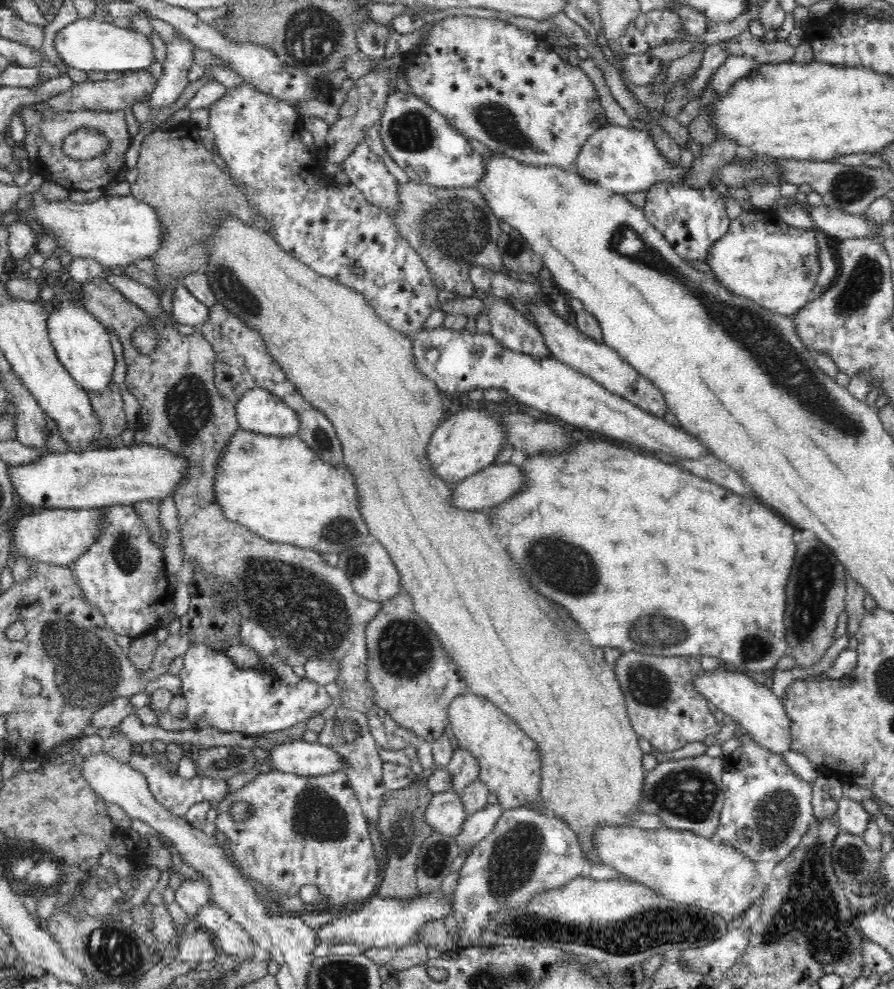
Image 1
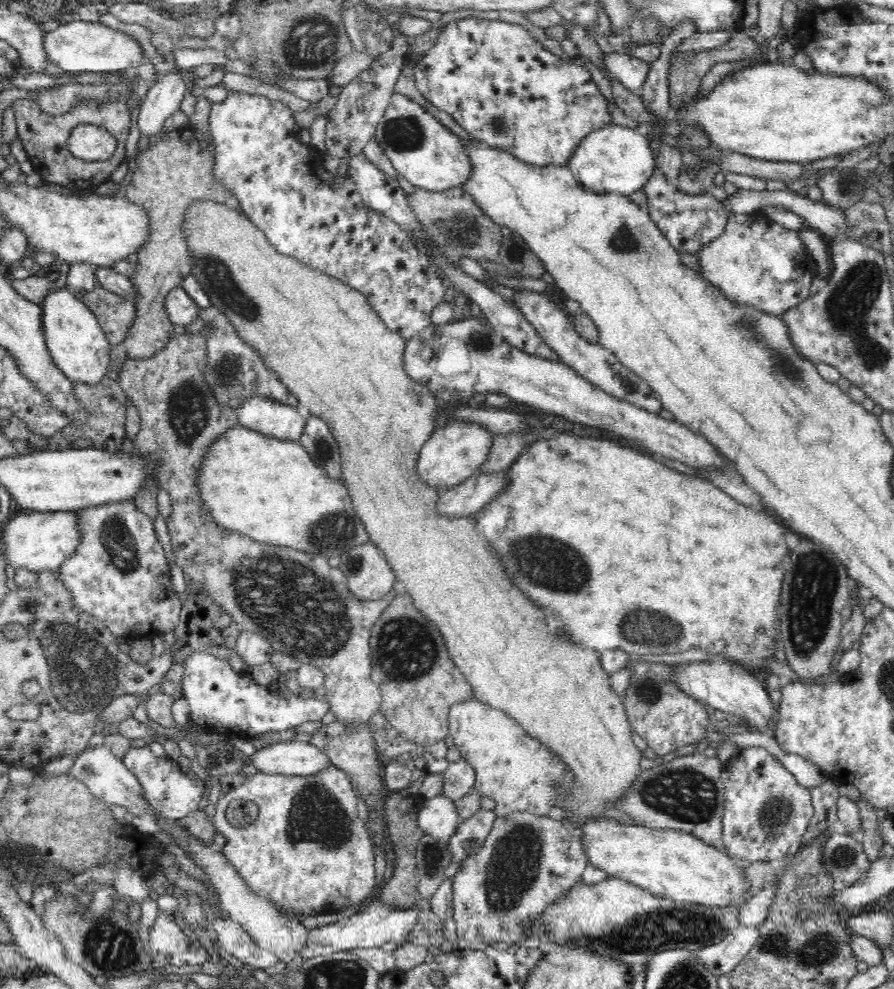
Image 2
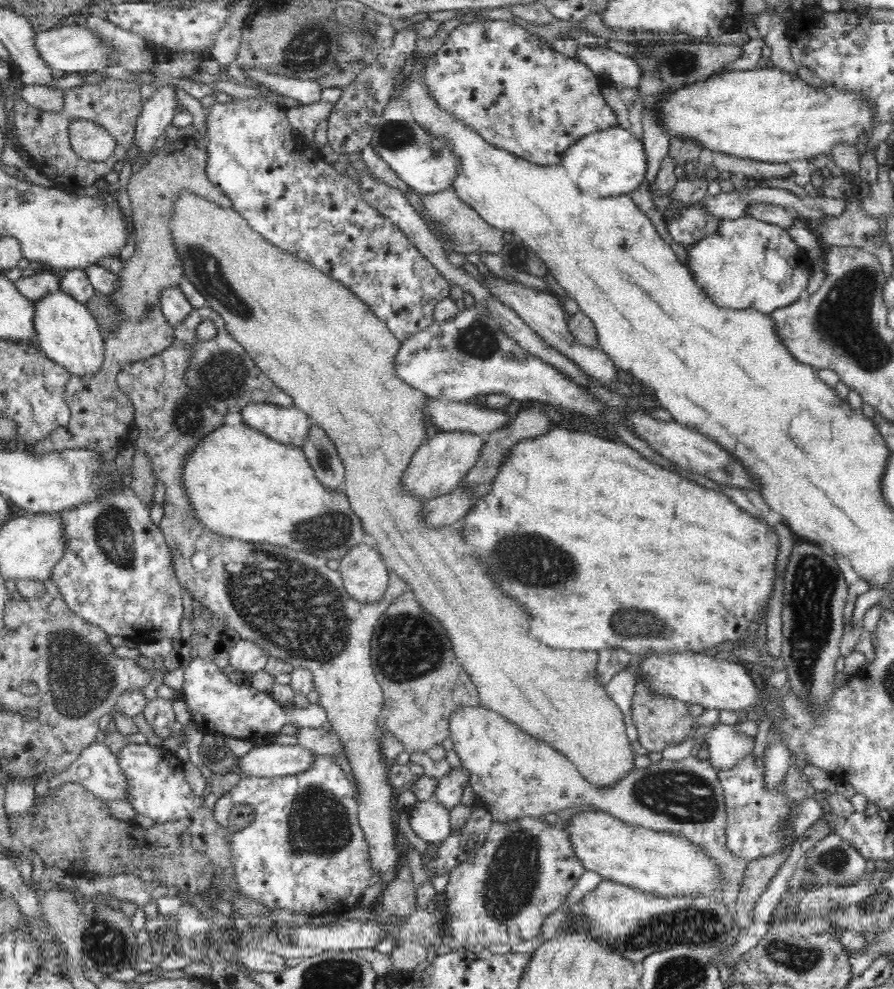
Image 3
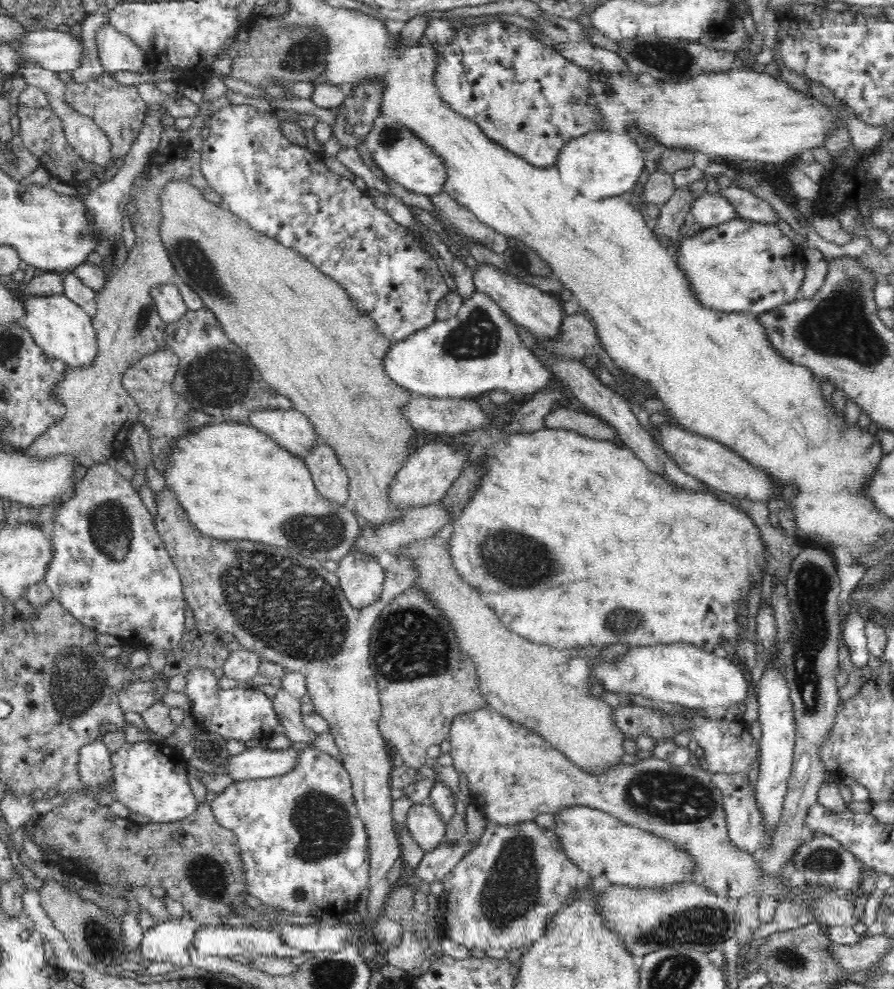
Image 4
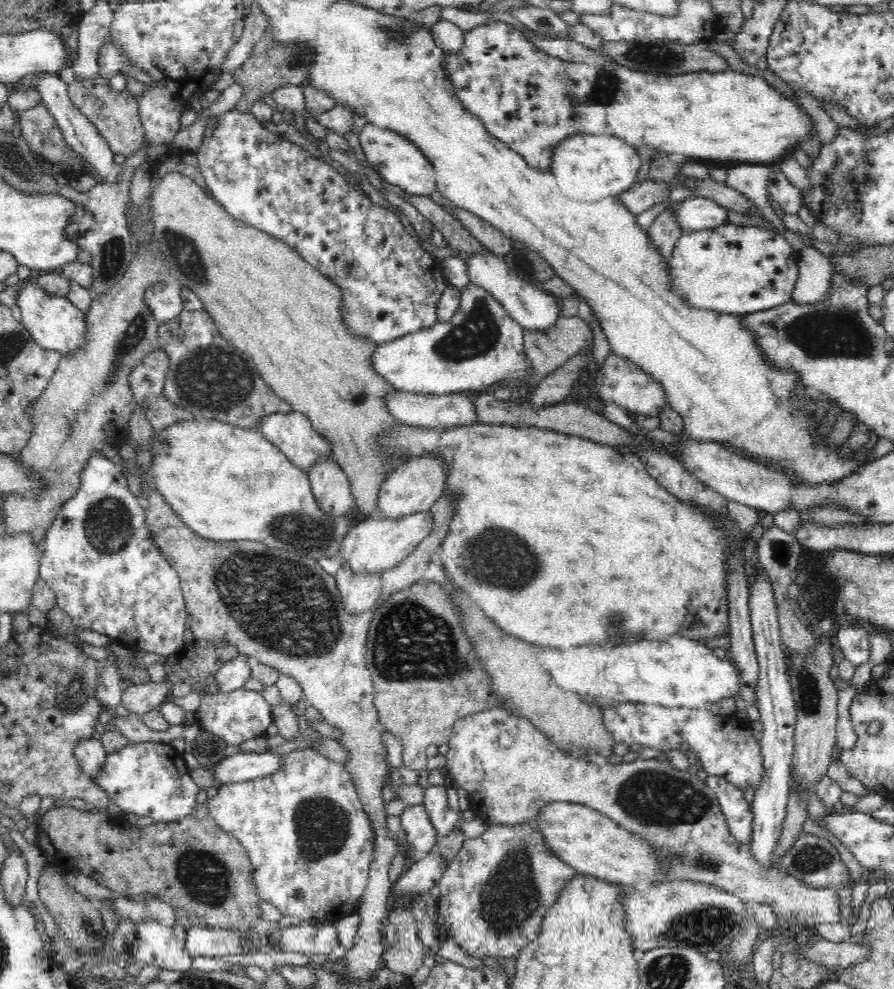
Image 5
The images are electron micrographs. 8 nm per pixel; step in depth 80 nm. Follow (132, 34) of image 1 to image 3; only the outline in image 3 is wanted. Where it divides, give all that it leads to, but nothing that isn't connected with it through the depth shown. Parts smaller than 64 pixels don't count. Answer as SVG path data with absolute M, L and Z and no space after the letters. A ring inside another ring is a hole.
M68 25L52 27L50 30L38 31L34 34L34 50L40 54L39 58L51 69L62 72L82 72L82 70L98 70L111 64L111 50L98 39L88 27Z

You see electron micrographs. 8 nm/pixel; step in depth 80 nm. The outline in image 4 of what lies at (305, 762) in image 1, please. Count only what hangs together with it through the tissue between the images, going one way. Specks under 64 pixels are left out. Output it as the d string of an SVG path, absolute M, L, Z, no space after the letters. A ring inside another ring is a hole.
M290 748L246 749L242 754L231 756L226 764L226 775L232 778L233 782L281 776L294 769L297 764L297 754L296 750Z

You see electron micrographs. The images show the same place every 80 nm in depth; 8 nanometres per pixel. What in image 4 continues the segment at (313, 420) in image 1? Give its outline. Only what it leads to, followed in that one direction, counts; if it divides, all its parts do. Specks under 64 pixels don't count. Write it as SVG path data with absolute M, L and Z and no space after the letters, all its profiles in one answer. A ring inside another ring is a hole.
M319 439L304 461L316 490L328 503L338 506L350 504L349 476L332 447Z

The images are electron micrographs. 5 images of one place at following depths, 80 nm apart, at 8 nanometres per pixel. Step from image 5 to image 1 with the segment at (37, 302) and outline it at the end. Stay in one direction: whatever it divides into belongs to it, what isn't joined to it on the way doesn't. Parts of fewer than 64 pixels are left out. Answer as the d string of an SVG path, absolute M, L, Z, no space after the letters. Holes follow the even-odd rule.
M65 288L52 298L56 300L56 306L53 307L52 312L49 311L47 330L58 360L80 388L96 392L106 391L108 384L111 384L116 364L109 332L82 305L82 302L74 301L72 294Z

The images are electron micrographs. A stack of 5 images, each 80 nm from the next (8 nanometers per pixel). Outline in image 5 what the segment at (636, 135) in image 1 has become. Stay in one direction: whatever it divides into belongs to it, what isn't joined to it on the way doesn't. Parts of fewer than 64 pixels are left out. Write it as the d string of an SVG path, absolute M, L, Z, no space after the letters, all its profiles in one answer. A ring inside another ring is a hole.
M574 134L562 138L550 150L550 168L563 195L586 202L596 202L606 197L616 197L637 182L640 156L636 149L614 135Z

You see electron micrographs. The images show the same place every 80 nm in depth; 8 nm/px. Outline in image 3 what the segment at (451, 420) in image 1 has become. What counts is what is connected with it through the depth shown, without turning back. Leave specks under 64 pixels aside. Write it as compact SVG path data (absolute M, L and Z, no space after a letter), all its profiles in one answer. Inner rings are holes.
M439 431L431 433L426 441L415 450L410 464L402 472L402 478L400 478L402 493L408 493L408 495L426 502L454 491L462 480L462 476L466 476L470 468L478 462L484 442L485 437L477 435L475 432Z

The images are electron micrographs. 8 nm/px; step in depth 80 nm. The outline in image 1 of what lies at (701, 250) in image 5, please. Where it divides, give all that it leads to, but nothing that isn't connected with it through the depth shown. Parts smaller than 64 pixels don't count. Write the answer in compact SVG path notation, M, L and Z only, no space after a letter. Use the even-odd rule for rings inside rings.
M757 207L749 211L742 210L739 216L730 220L726 234L711 244L704 262L714 273L714 280L722 284L730 293L740 298L750 299L762 309L786 317L798 313L798 310L808 302L808 297L819 280L821 270L816 229L808 231L790 227L778 219L773 209L763 210Z

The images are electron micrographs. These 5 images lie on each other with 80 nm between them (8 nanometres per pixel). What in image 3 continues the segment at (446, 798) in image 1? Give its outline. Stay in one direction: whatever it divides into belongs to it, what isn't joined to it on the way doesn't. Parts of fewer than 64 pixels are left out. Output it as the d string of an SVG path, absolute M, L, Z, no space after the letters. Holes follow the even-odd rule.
M435 800L417 802L409 812L409 825L420 839L441 843L450 836L449 811Z

